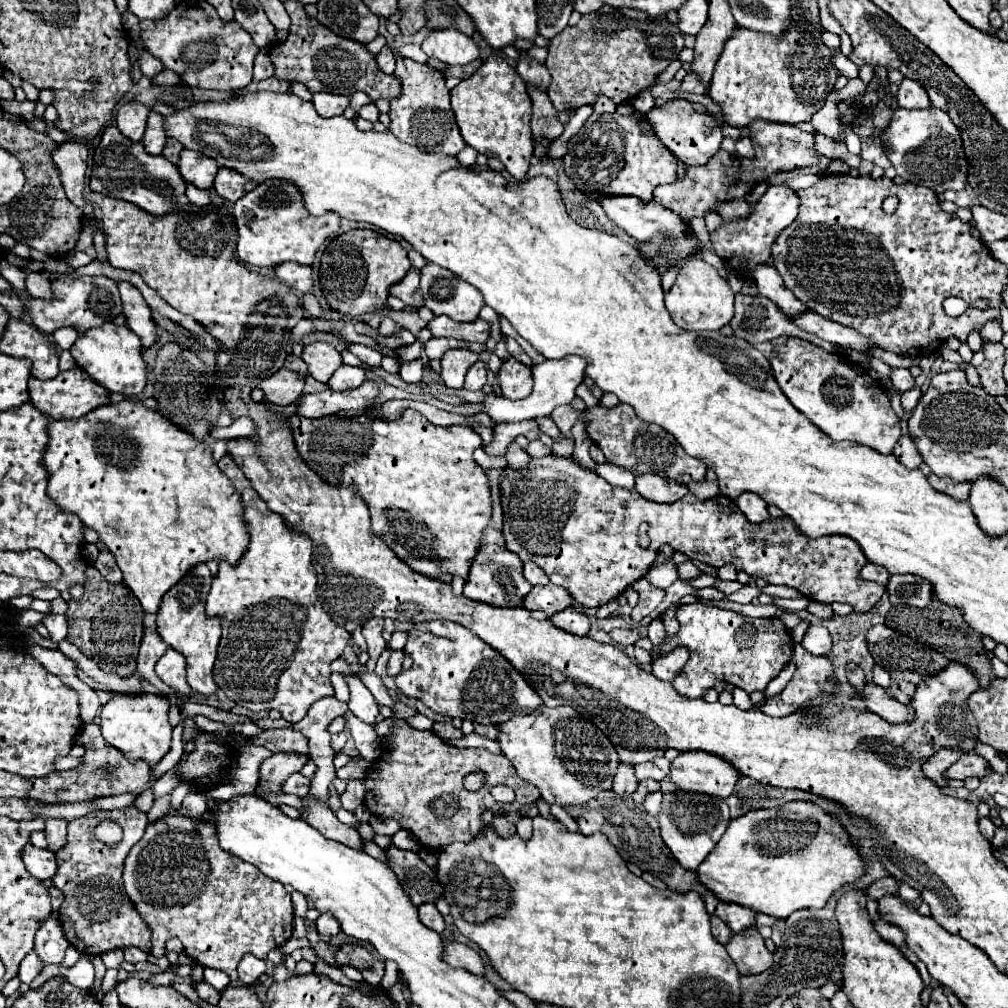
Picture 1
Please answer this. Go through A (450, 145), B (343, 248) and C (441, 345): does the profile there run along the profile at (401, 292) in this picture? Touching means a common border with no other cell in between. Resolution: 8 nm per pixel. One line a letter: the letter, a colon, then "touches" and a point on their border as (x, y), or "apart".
A: apart
B: touches (397, 281)
C: apart

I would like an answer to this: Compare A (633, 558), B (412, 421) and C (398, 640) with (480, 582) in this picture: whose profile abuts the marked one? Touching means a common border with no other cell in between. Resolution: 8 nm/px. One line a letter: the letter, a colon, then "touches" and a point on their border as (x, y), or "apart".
A: touches (514, 553)
B: touches (471, 561)
C: apart

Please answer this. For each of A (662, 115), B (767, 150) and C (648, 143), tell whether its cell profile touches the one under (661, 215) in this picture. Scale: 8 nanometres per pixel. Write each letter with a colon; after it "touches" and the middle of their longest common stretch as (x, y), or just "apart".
A: apart
B: touches (671, 210)
C: touches (624, 196)

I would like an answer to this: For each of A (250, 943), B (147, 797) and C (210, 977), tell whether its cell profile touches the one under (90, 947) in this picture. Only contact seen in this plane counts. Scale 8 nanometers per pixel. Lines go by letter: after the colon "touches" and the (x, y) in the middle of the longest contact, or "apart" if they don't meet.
A: touches (129, 896)
B: touches (139, 809)
C: apart

